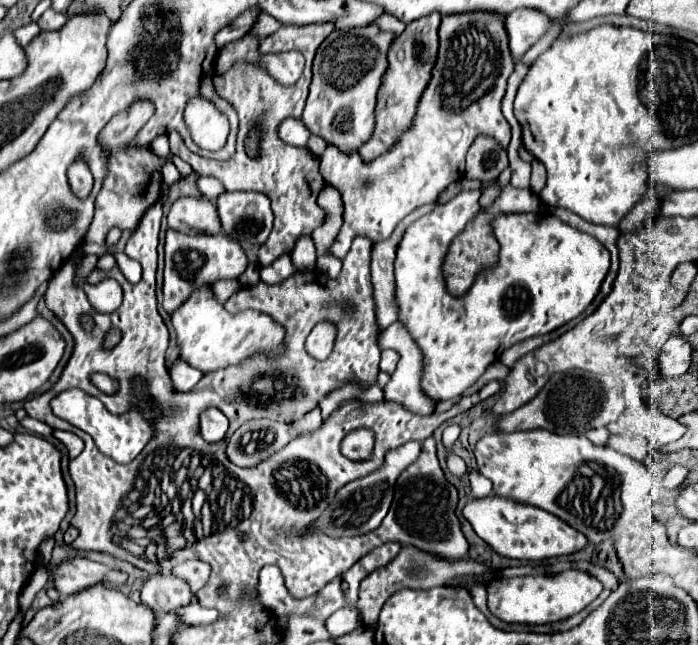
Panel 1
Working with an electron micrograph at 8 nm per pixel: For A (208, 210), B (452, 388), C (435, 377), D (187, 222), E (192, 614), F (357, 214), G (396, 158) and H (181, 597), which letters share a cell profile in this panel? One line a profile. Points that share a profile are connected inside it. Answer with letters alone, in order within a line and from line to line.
A D
B C
E
F G
H

